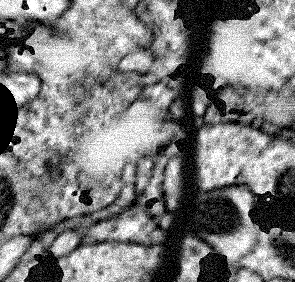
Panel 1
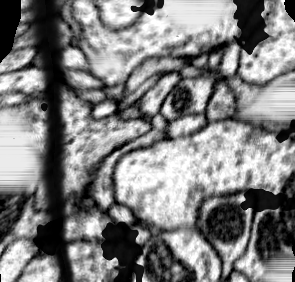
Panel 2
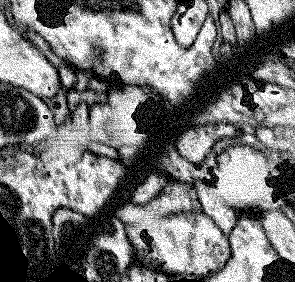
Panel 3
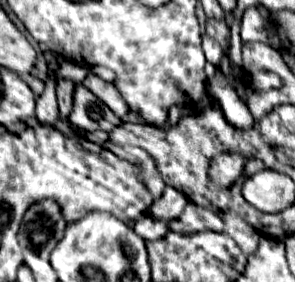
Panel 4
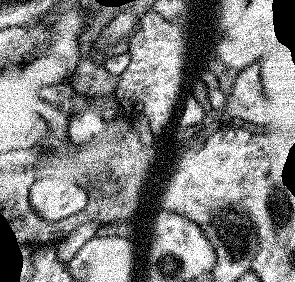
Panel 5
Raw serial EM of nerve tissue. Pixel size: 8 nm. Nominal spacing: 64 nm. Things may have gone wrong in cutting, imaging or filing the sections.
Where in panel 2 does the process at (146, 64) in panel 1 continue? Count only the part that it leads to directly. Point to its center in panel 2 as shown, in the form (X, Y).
(73, 61)

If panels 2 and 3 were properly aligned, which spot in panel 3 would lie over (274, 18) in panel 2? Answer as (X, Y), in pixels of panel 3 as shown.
(10, 30)

